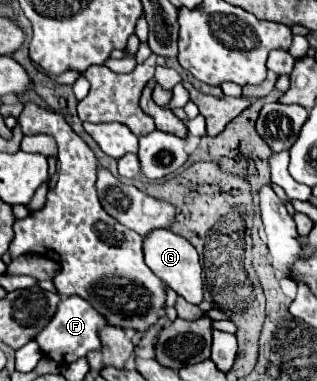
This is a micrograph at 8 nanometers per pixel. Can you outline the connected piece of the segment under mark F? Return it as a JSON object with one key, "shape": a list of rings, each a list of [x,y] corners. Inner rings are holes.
{"shape":[[[68,296],[60,302],[60,306],[58,306],[54,318],[48,322],[48,326],[36,336],[36,342],[48,358],[56,360],[58,364],[72,364],[78,358],[86,356],[90,350],[100,348],[98,330],[104,326],[106,326],[106,320],[88,302],[82,302],[82,298],[78,298],[78,296]]]}

